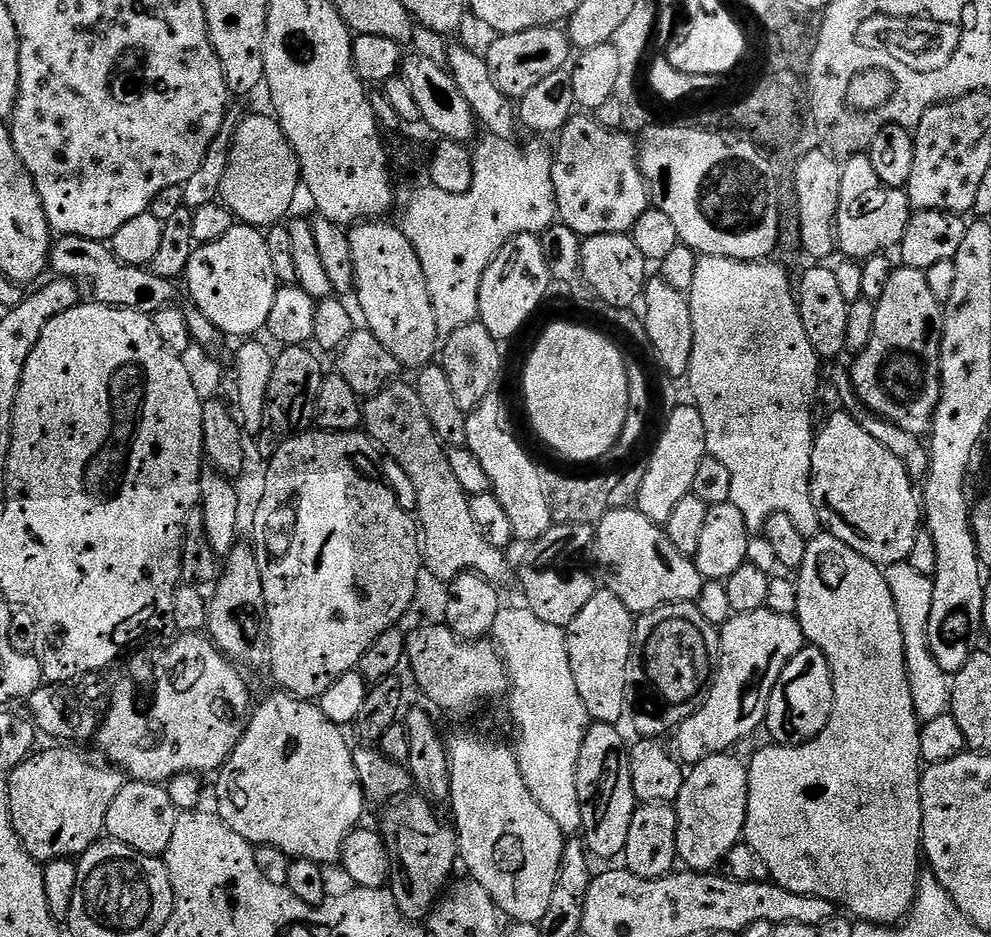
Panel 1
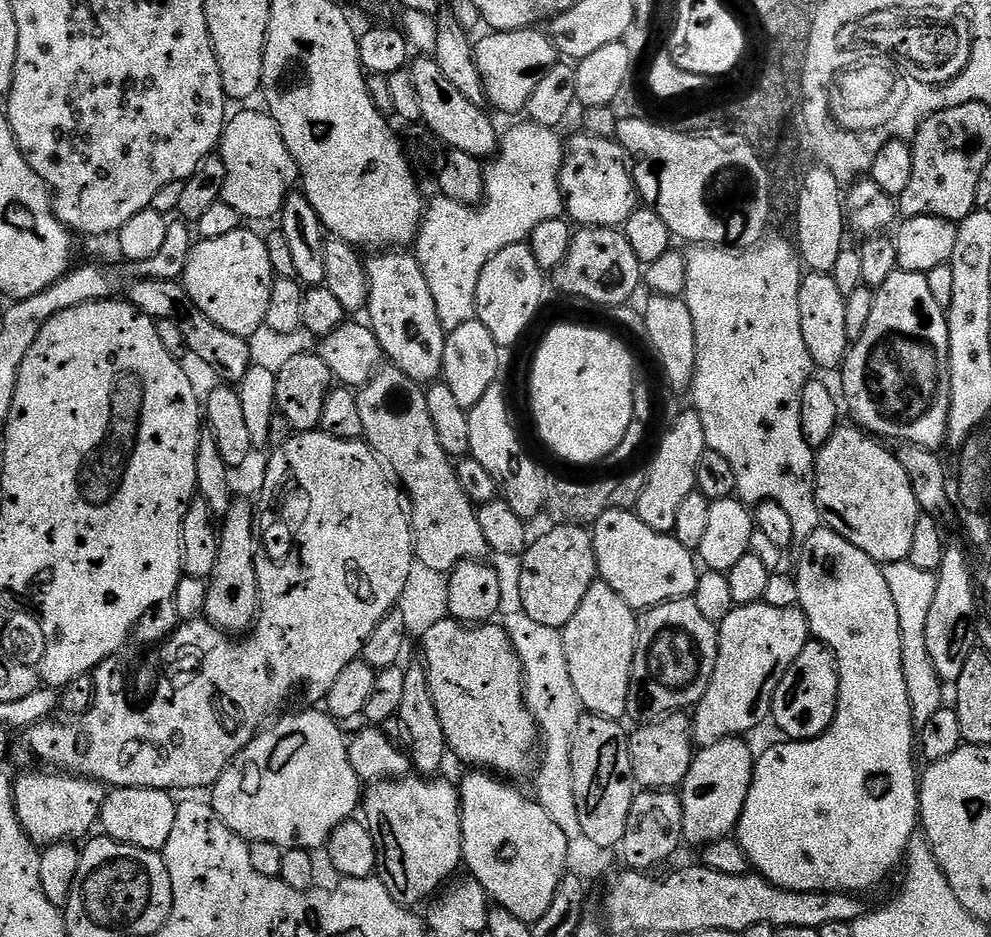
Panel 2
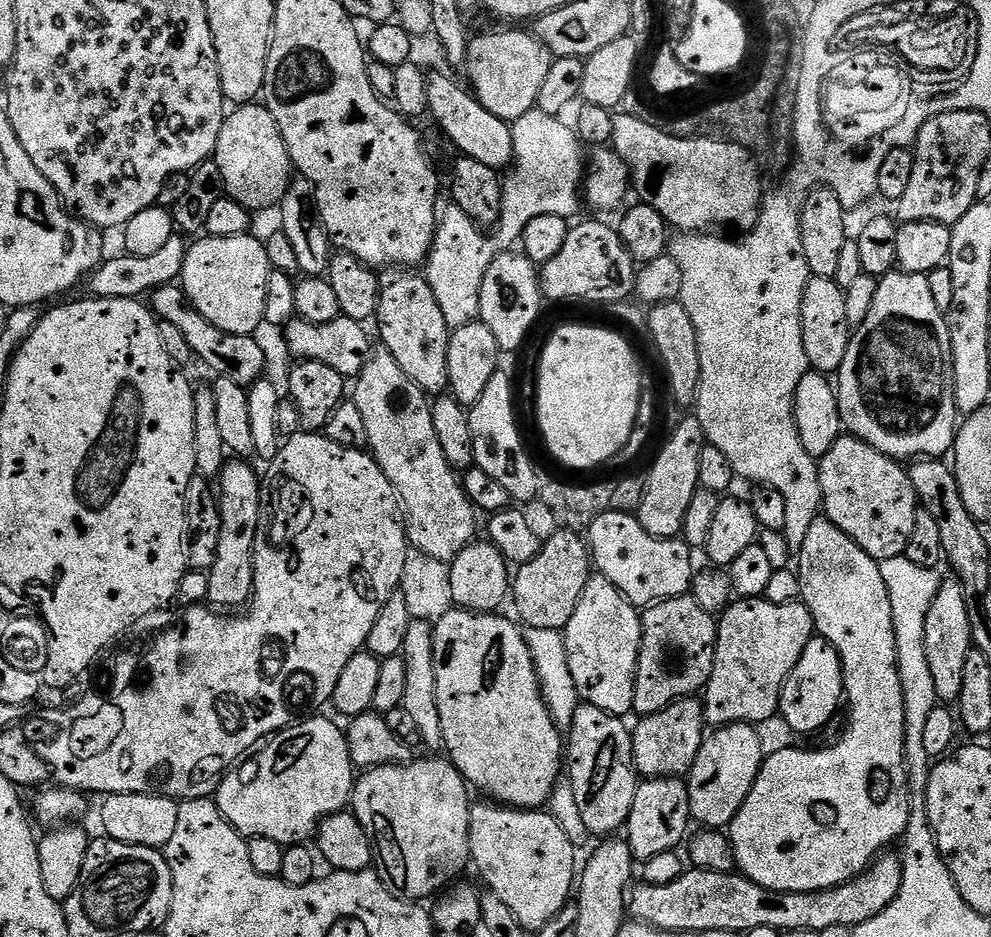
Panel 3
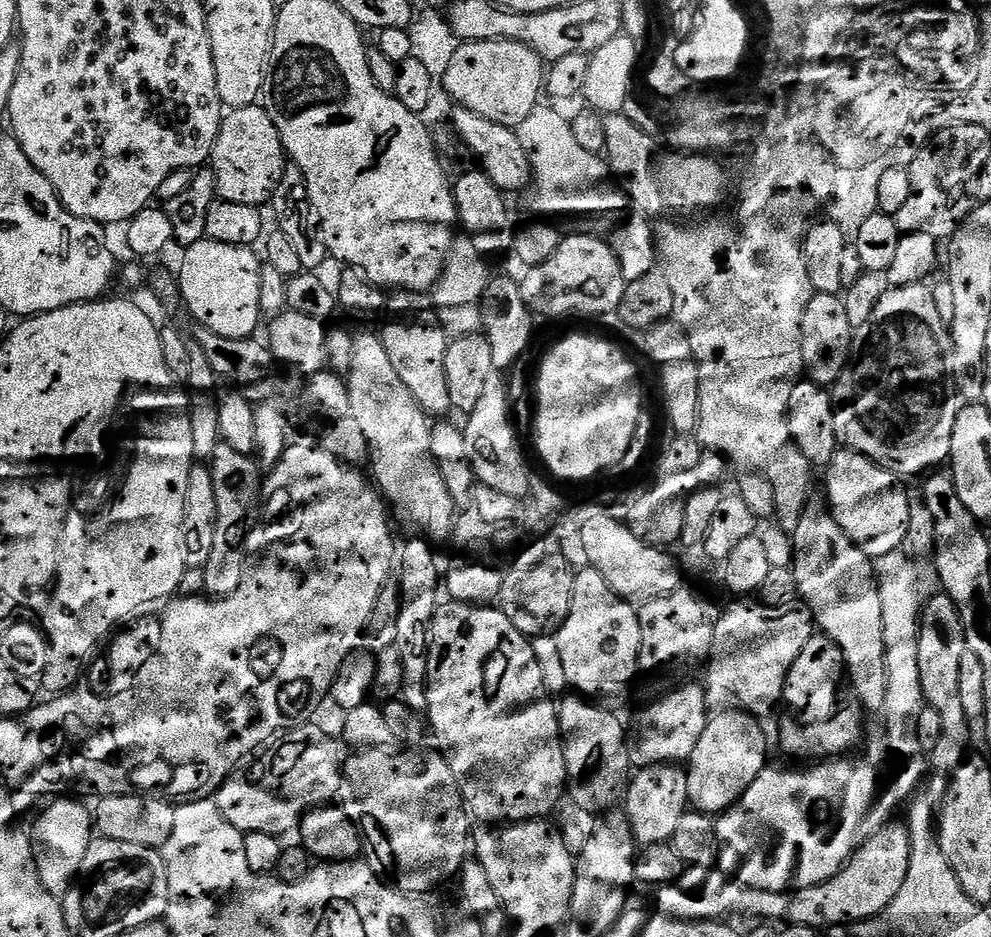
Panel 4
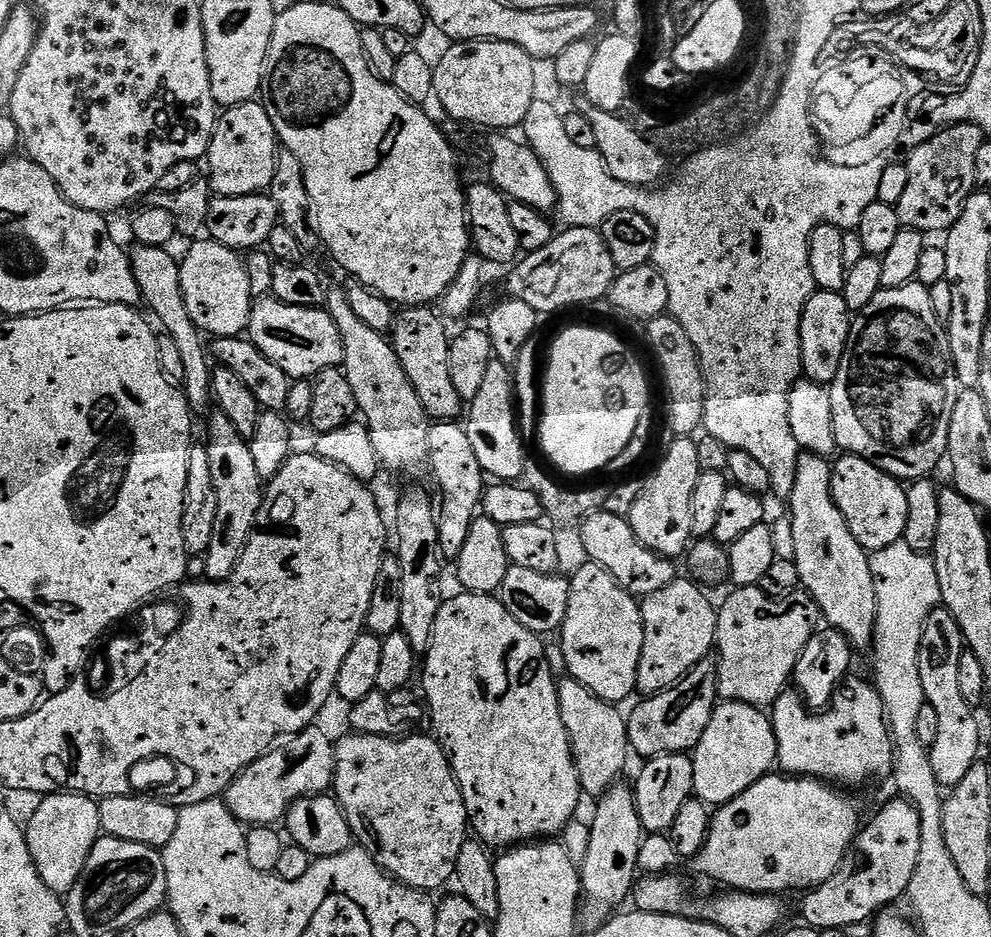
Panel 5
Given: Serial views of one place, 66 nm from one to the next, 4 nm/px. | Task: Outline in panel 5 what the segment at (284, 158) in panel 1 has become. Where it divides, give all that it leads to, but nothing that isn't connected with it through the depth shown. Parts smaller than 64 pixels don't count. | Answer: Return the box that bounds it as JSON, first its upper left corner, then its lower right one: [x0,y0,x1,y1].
[206,102,278,196]

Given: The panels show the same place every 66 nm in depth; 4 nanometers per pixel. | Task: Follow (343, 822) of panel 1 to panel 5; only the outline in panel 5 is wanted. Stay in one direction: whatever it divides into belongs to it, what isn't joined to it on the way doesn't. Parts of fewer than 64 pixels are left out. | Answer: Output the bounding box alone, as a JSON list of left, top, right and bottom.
[226,726,335,826]

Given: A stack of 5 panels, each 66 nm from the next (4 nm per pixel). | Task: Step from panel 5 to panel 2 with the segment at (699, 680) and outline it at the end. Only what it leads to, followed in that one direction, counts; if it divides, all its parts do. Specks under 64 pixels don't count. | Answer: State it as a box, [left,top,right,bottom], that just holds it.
[628,712,694,790]

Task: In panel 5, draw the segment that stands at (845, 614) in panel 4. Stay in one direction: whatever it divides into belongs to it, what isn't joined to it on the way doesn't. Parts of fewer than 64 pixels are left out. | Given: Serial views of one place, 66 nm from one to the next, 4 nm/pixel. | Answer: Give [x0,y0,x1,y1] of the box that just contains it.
[790,451,876,649]

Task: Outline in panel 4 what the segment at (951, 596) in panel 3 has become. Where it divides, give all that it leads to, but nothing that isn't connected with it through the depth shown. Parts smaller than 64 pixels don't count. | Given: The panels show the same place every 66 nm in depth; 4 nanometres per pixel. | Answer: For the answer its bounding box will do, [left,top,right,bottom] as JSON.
[918,594,969,774]

